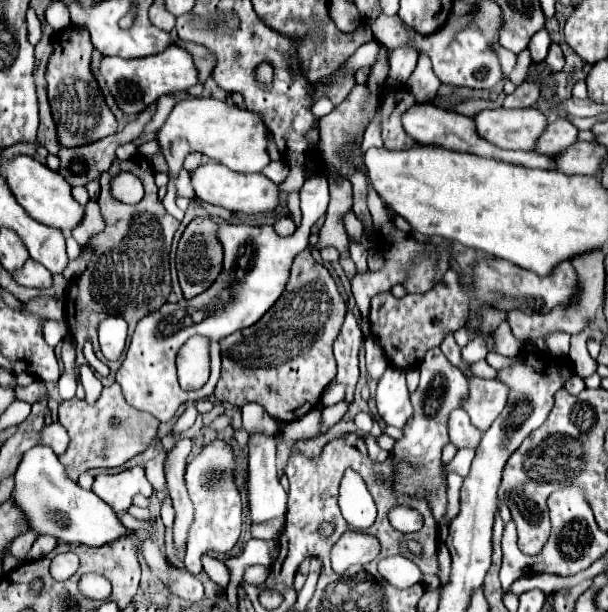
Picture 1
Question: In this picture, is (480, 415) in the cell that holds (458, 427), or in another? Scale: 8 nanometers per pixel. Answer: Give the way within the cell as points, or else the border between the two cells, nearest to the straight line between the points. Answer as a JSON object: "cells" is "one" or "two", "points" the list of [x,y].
{"cells":"two","points":[[462,408],[469,415],[470,421],[482,433]]}

